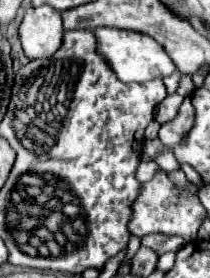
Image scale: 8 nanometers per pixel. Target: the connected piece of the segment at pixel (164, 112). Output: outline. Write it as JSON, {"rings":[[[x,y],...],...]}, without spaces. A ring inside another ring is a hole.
{"rings":[[[169,95],[167,99],[163,99],[161,103],[159,103],[159,107],[157,107],[157,113],[155,113],[155,121],[159,121],[161,125],[163,123],[167,123],[167,121],[171,121],[173,117],[171,117],[171,103],[173,105],[179,105],[179,97],[177,95]],[[173,97],[173,99],[171,99]]]}

